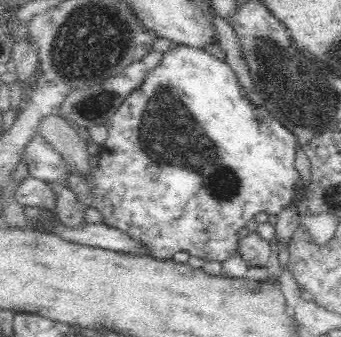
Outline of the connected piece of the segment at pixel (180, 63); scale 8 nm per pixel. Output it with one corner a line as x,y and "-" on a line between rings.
174,43
168,51
161,54
160,63
146,71
140,85
128,94
128,97
118,107
116,114
105,124
108,128
108,137
101,144
98,165
90,166
87,172
76,172
68,167
63,173
63,183
74,192
77,200
85,208
98,209
102,223
115,227
137,243
144,256
170,260
177,251
188,251
192,257
223,263
230,256
238,255
238,249
240,249
238,231
246,227
256,214
264,211
268,215
276,216
293,198
293,185
299,179
298,170
294,166
296,147
299,144
298,137
263,106
257,107
254,103
250,103
246,90
242,88
232,68
225,61
208,54
205,48

